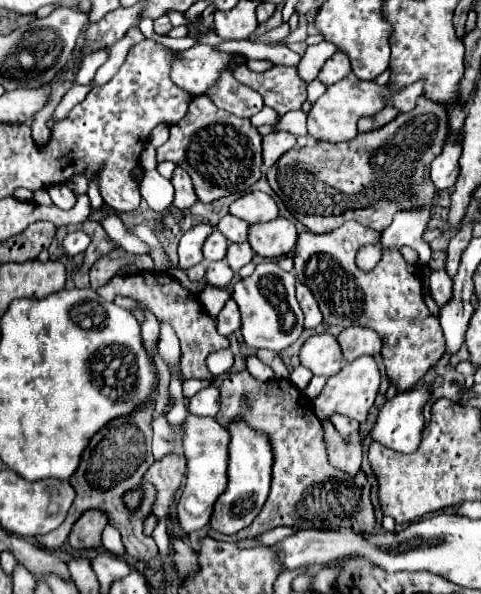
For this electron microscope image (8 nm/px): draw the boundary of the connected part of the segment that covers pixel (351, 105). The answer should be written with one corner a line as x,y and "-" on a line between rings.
348,74
344,80
332,84
312,106
310,114
308,114
308,134
312,138
320,138
320,140
330,140
330,142
346,142
352,140
358,132
356,132
356,122
362,116
372,116
376,114
384,104
394,104
400,112
408,112
416,106
418,96
422,94
422,82
416,82
412,86
408,86
402,92
390,92
388,86
378,86
374,82
364,82
358,80
356,76

